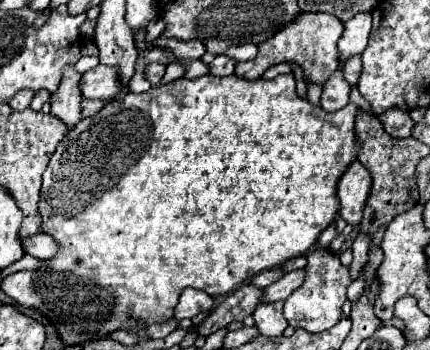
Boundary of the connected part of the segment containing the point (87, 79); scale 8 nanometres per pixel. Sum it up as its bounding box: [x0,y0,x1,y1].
[80,64,122,102]

